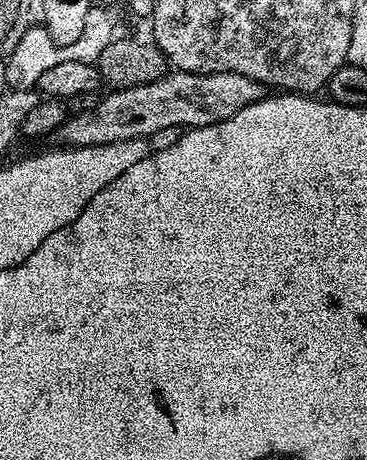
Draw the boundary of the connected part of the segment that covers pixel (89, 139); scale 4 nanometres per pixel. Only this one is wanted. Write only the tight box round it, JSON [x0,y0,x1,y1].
[58,71,269,147]

